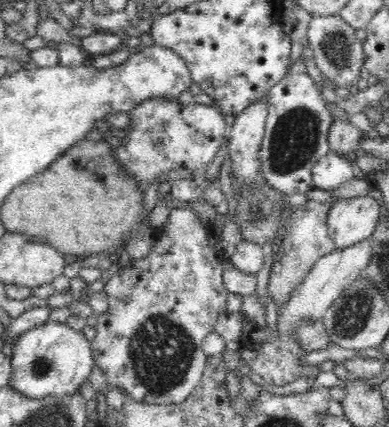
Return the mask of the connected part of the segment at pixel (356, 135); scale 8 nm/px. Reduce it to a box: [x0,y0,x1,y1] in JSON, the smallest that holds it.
[329,118,363,159]

